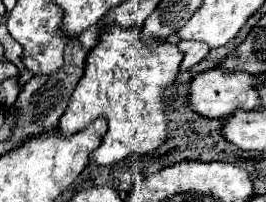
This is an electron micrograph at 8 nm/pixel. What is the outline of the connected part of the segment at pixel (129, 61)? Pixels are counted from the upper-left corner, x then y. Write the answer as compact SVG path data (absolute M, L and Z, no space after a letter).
M109 26L101 34L101 42L87 56L85 74L79 80L65 114L59 120L59 132L63 136L71 136L83 130L85 126L89 126L91 122L95 122L97 118L105 118L109 130L95 152L93 164L97 166L113 166L123 158L127 158L129 154L149 154L157 150L167 140L167 106L163 104L163 94L167 86L175 82L181 60L183 60L183 54L177 50L175 44L161 42L157 48L147 50L147 46L141 40L141 28L121 30L117 26Z

